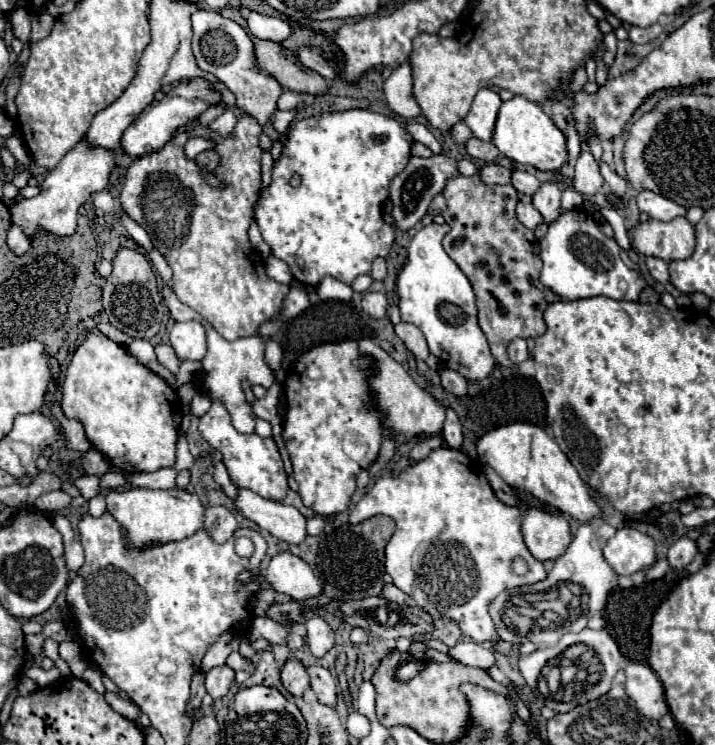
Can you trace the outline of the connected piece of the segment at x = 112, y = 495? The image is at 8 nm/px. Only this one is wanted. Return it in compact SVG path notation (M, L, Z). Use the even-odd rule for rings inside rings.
M125 488L109 490L105 494L107 510L117 518L117 522L127 530L129 546L141 548L151 542L171 542L183 540L203 528L205 508L197 494L169 488L169 490L149 490L149 488Z

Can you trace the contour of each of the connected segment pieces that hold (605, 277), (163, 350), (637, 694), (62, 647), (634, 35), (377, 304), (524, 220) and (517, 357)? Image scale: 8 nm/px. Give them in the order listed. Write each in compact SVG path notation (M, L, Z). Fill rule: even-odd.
M567 210L549 226L541 246L541 282L557 292L563 300L581 300L591 296L607 296L613 300L639 300L647 280L641 272L629 268L621 260L621 248L607 238L595 220L583 210Z
M160 344L156 346L155 354L157 354L157 362L159 362L161 366L165 366L165 368L174 375L178 373L180 360L177 358L177 354L175 354L170 344Z
M629 664L625 668L627 682L625 692L631 700L635 700L639 712L649 720L659 720L669 712L669 706L665 702L663 684L659 682L657 674L647 664Z
M61 642L59 644L59 656L69 664L69 668L73 670L73 676L81 678L87 664L83 660L83 654L81 654L81 646L77 642Z
M651 24L647 28L639 28L639 26L633 26L629 30L629 40L635 42L635 44L647 44L651 40L655 40L659 34L661 34L663 26L661 24Z
M365 292L361 306L363 306L363 312L371 318L381 320L387 316L387 298L381 292Z
M517 202L517 218L523 226L527 226L531 230L543 222L541 214L531 204L525 204L525 202Z
M515 338L511 344L509 344L509 356L513 362L523 362L527 360L529 356L529 350L527 350L527 342L523 338Z

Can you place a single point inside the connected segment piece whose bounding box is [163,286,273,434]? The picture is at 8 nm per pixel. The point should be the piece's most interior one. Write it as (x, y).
(227, 365)

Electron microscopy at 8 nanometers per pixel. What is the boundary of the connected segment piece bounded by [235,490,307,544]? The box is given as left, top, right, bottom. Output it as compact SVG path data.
M239 490L235 504L243 516L257 522L263 530L271 532L275 538L287 544L301 544L307 536L305 516L295 506L261 498L251 490Z

